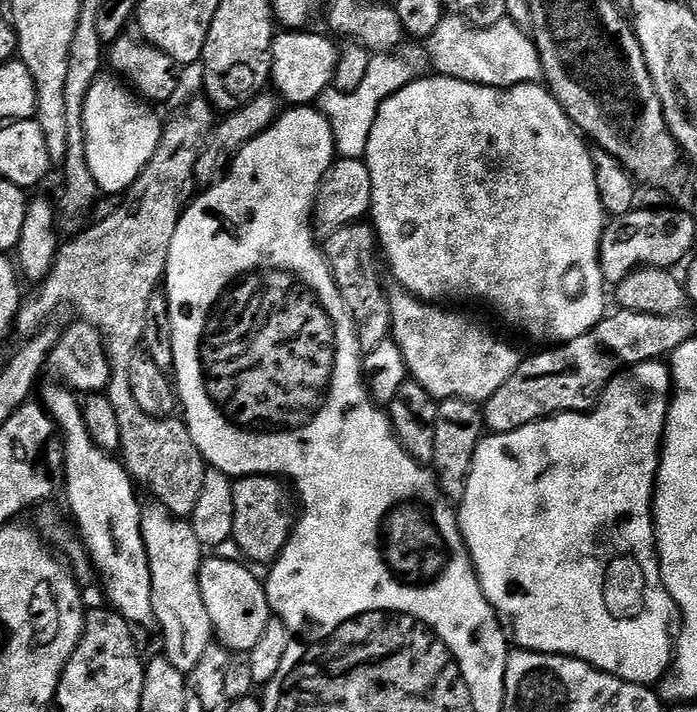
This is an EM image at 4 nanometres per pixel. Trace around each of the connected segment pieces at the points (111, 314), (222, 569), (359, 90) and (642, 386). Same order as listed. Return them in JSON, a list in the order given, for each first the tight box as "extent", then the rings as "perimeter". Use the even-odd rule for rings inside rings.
[{"extent":[14,98,214,518],"perimeter":[[[193,98],[172,113],[173,116],[163,125],[158,150],[154,150],[154,158],[146,162],[142,174],[138,174],[138,178],[128,187],[126,195],[121,199],[125,200],[121,202],[120,208],[114,209],[105,220],[100,220],[97,224],[89,223],[83,231],[69,239],[72,240],[69,244],[59,245],[50,274],[33,287],[36,289],[29,296],[27,293],[21,299],[14,328],[17,333],[38,332],[65,304],[68,308],[77,308],[84,315],[81,317],[100,331],[108,353],[108,365],[112,367],[112,377],[108,379],[106,395],[110,406],[114,406],[114,415],[118,418],[119,429],[122,430],[119,450],[122,463],[128,469],[128,475],[143,491],[145,488],[152,495],[149,497],[155,503],[166,506],[170,514],[190,518],[194,514],[194,502],[198,502],[198,494],[202,492],[202,478],[206,471],[204,455],[198,450],[198,446],[194,446],[194,438],[190,438],[190,430],[184,425],[183,419],[154,418],[146,414],[146,410],[138,406],[134,393],[130,391],[130,362],[144,338],[146,306],[161,287],[168,265],[170,242],[174,242],[174,230],[178,230],[182,214],[194,199],[198,154],[208,133],[214,127],[214,109],[207,99]]]},{"extent":[199,558,270,654],"perimeter":[[[219,558],[205,559],[204,563],[200,565],[199,577],[202,602],[206,602],[206,610],[210,610],[210,622],[215,639],[233,653],[248,654],[262,638],[270,619],[268,594],[265,585],[256,580],[254,574],[250,574],[250,570],[246,570],[243,564],[226,562]]]},{"extent":[319,54,414,160],"perimeter":[[[376,54],[369,59],[366,78],[352,92],[329,90],[320,95],[319,111],[330,122],[337,153],[346,160],[359,160],[366,150],[366,142],[370,140],[370,130],[374,118],[380,109],[380,103],[390,98],[398,90],[412,83],[414,73],[404,60],[399,60],[396,54]]]},{"extent":[459,362,674,686],"perimeter":[[[664,362],[639,364],[621,372],[608,383],[595,408],[590,412],[562,412],[522,426],[513,432],[497,432],[481,439],[474,450],[474,462],[466,482],[464,499],[459,501],[460,533],[468,547],[472,565],[484,597],[501,617],[508,616],[511,635],[521,649],[549,652],[551,656],[573,656],[598,670],[645,686],[659,685],[668,675],[674,659],[674,632],[668,627],[674,620],[674,608],[660,573],[660,555],[656,553],[656,526],[652,523],[652,495],[656,493],[656,475],[660,469],[660,450],[664,442],[664,423],[672,398],[672,373]]]}]

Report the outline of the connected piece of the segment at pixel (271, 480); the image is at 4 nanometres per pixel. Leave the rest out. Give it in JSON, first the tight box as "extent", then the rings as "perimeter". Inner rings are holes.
{"extent":[232,476,294,565],"perimeter":[[[242,476],[233,483],[232,489],[234,490],[232,539],[238,546],[242,546],[245,558],[271,565],[280,557],[280,551],[292,536],[294,500],[290,495],[289,485],[283,479],[274,476]]]}

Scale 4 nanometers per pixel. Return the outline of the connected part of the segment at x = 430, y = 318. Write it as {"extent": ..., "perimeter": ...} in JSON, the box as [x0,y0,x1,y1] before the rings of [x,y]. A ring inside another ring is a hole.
{"extent":[390,291,522,402],"perimeter":[[[397,291],[397,296],[391,297],[392,324],[390,327],[391,339],[400,347],[402,358],[408,367],[411,379],[426,390],[432,399],[441,400],[471,400],[483,402],[489,400],[495,392],[518,370],[522,353],[511,348],[504,340],[499,340],[492,332],[487,332],[480,324],[475,324],[468,316],[460,312],[447,312],[447,307],[437,306],[432,302],[425,302],[409,292]]]}

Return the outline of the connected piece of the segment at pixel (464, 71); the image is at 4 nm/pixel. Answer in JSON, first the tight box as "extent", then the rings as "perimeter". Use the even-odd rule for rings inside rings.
{"extent":[432,18,543,88],"perimeter":[[[506,18],[489,28],[464,26],[461,29],[460,44],[436,44],[432,48],[432,64],[436,67],[433,69],[439,75],[491,88],[534,84],[543,77],[536,43],[521,25]]]}

